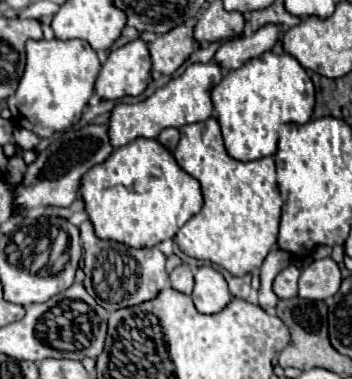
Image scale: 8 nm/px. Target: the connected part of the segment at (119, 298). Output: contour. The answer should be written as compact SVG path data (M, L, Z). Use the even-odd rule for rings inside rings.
M88 219L80 225L80 235L84 245L84 287L106 311L116 311L122 307L132 307L150 301L168 285L168 273L164 269L166 257L158 247L134 249L124 243L104 241L96 237Z

